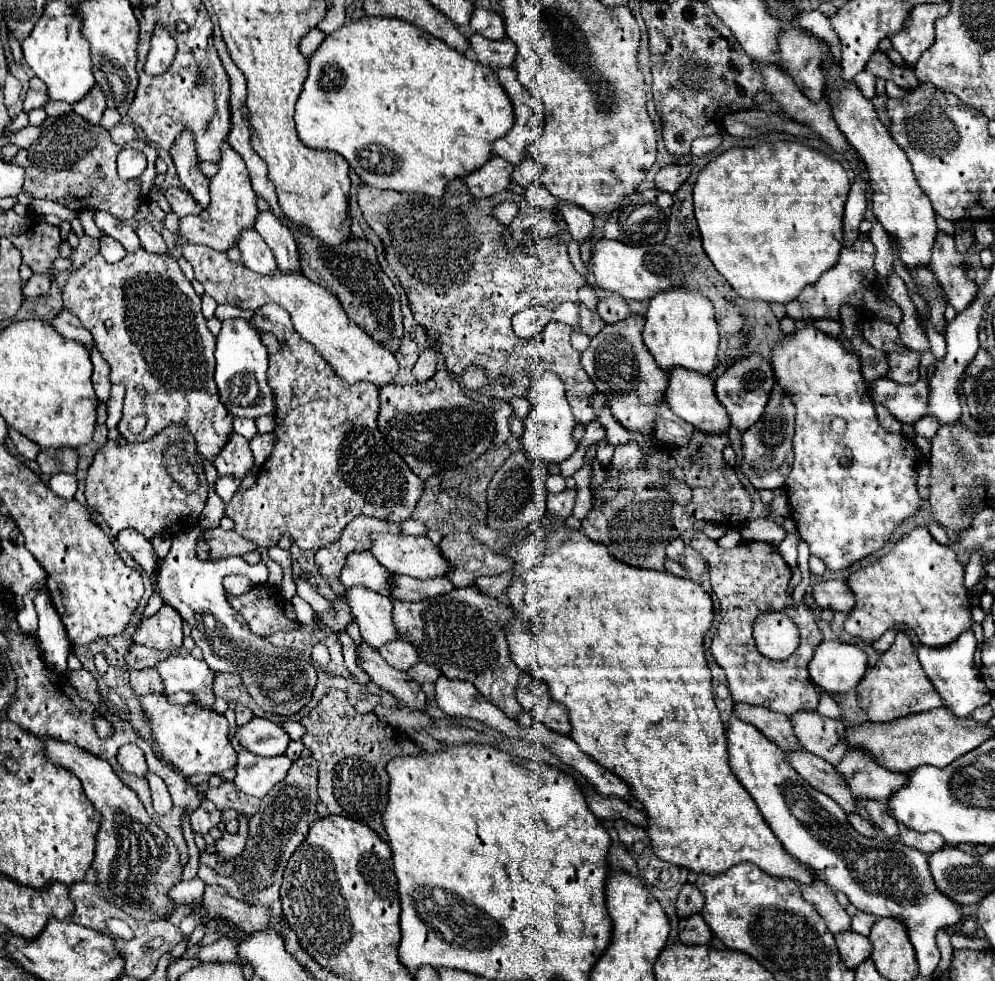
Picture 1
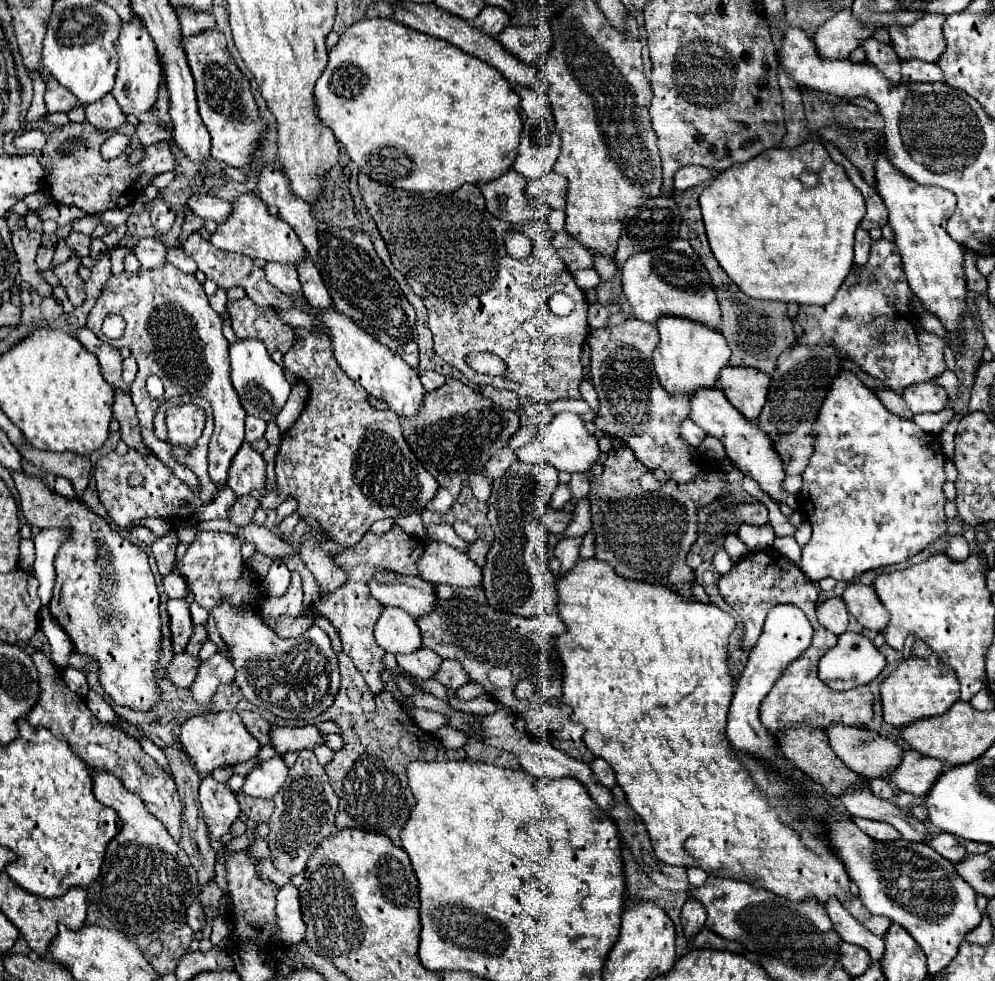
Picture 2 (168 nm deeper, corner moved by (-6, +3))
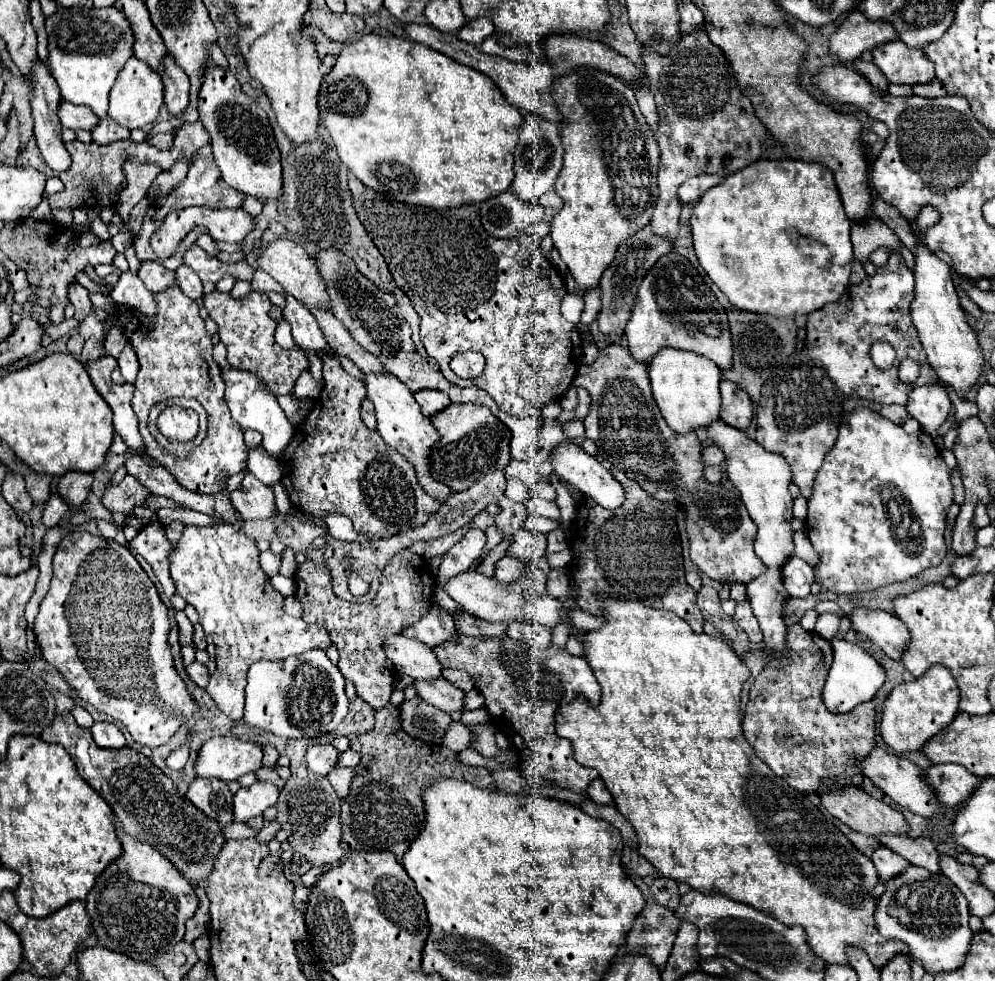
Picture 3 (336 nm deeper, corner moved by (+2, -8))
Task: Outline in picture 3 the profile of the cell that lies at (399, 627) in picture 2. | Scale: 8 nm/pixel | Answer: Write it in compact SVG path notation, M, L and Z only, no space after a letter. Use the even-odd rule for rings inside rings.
M396 634L388 636L382 648L386 658L390 658L400 674L408 674L414 680L432 680L442 674L432 648L428 648L424 642Z

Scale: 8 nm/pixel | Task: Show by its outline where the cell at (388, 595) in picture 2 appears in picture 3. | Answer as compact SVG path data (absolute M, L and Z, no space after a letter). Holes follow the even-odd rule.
M432 604L428 608L426 616L422 616L418 622L406 626L402 630L402 634L434 648L446 640L456 640L456 626L454 626L454 620L448 614L448 610L444 610L438 604Z

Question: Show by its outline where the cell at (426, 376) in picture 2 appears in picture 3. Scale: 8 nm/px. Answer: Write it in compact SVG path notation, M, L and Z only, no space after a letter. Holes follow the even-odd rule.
M418 390L414 396L424 416L432 416L450 404L450 398L440 390Z

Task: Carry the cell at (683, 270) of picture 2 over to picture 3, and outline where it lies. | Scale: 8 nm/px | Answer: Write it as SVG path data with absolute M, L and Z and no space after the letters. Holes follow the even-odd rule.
M668 252L666 256L662 256L644 276L636 292L630 320L626 324L626 336L630 352L640 362L650 362L660 348L672 346L702 354L716 362L722 370L730 368L732 342L726 310L704 284L704 280L700 282L698 270L678 252ZM658 302L672 302L672 306L678 308L680 314L676 310L670 310L670 314L660 310Z

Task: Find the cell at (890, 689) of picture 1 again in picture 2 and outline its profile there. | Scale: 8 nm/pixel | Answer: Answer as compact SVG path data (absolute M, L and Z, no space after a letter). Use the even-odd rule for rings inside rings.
M924 641L914 643L914 651L910 659L904 659L882 683L882 709L884 709L884 721L894 727L906 727L912 721L920 721L926 717L938 717L948 711L952 703L960 697L960 683L950 667L946 667L934 651Z

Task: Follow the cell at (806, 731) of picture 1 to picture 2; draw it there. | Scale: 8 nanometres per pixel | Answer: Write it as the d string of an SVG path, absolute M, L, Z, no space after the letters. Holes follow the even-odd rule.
M834 725L830 729L826 729L826 735L830 739L830 747L832 751L858 775L866 777L866 779L874 779L874 777L882 777L886 775L886 771L890 771L890 767L898 767L898 763L902 763L902 755L904 749L900 745L896 745L894 741L878 735L876 731L870 731L866 727L848 727L848 725Z

